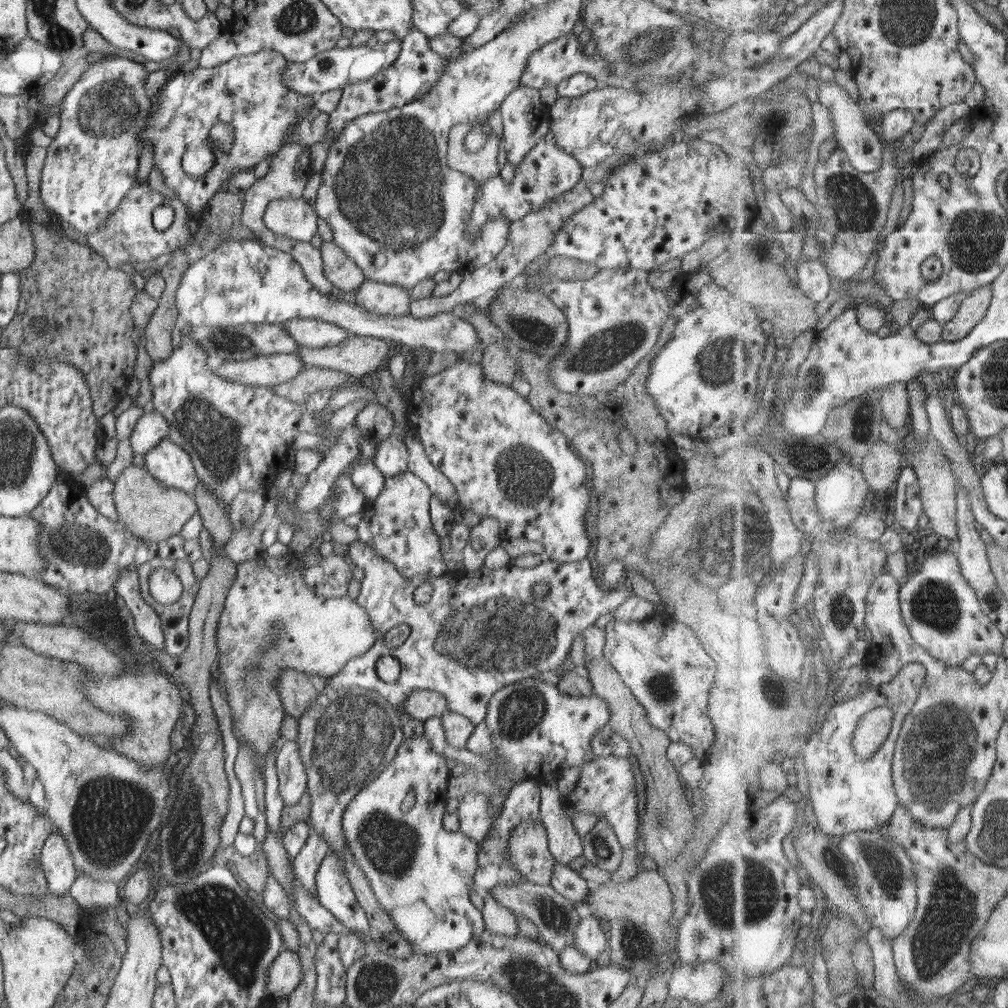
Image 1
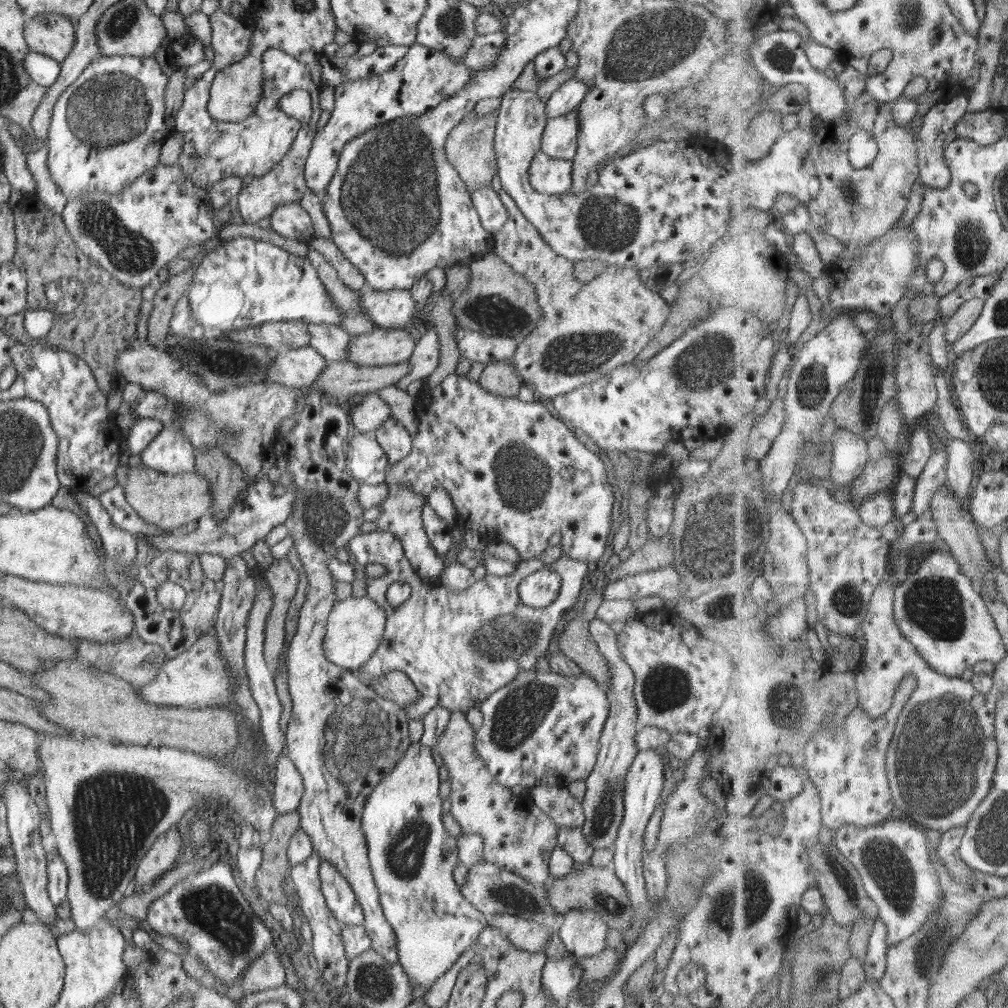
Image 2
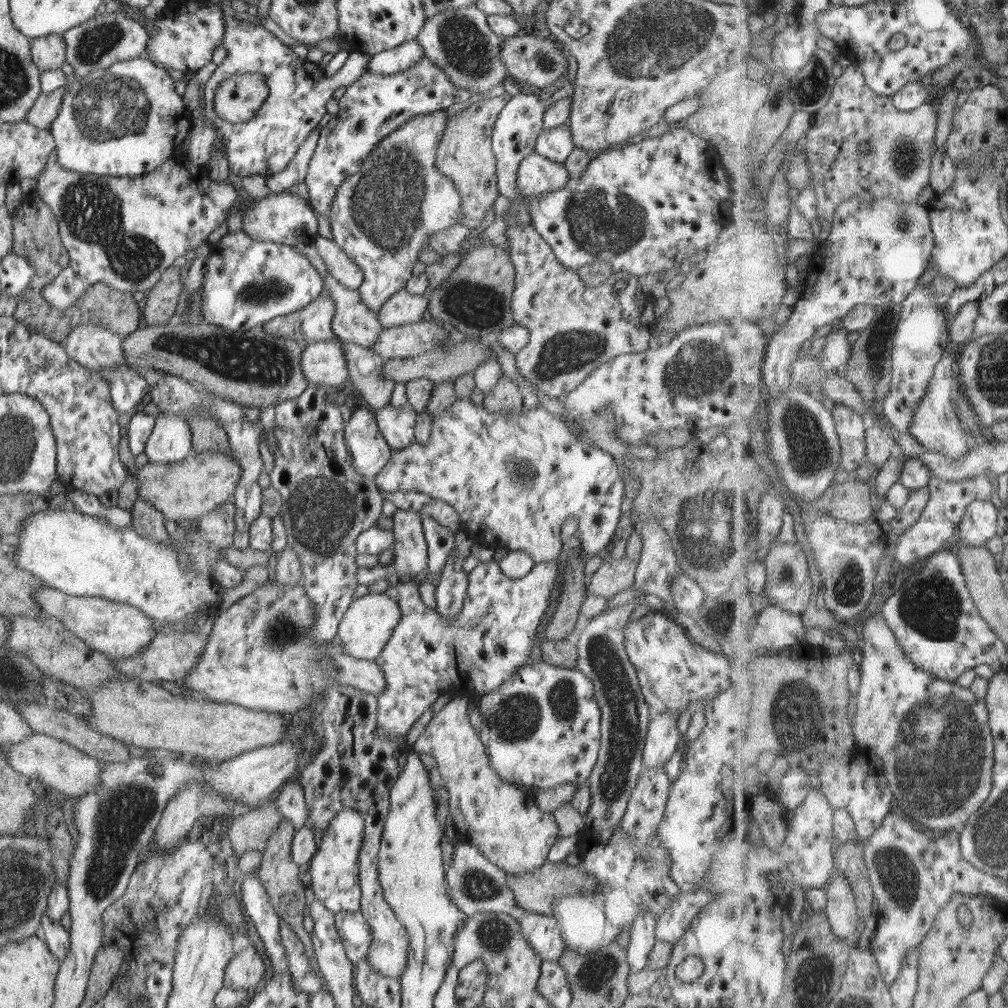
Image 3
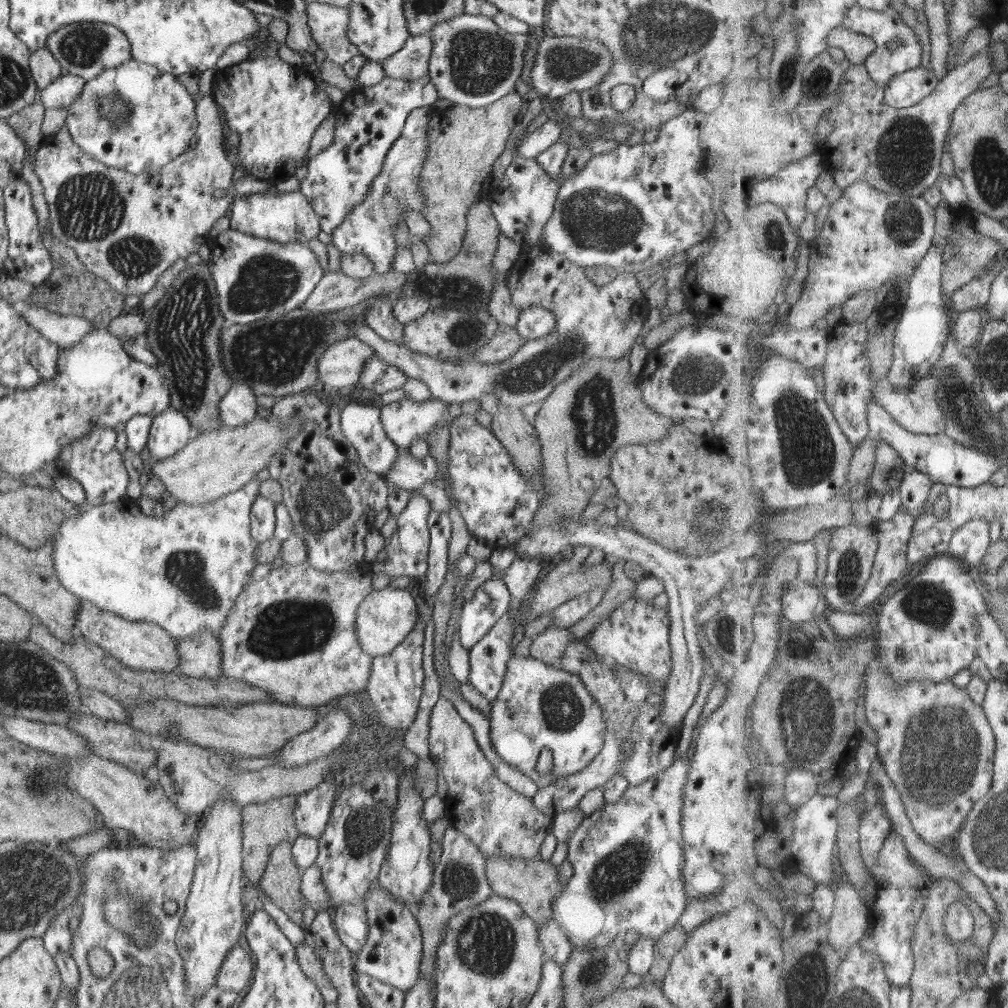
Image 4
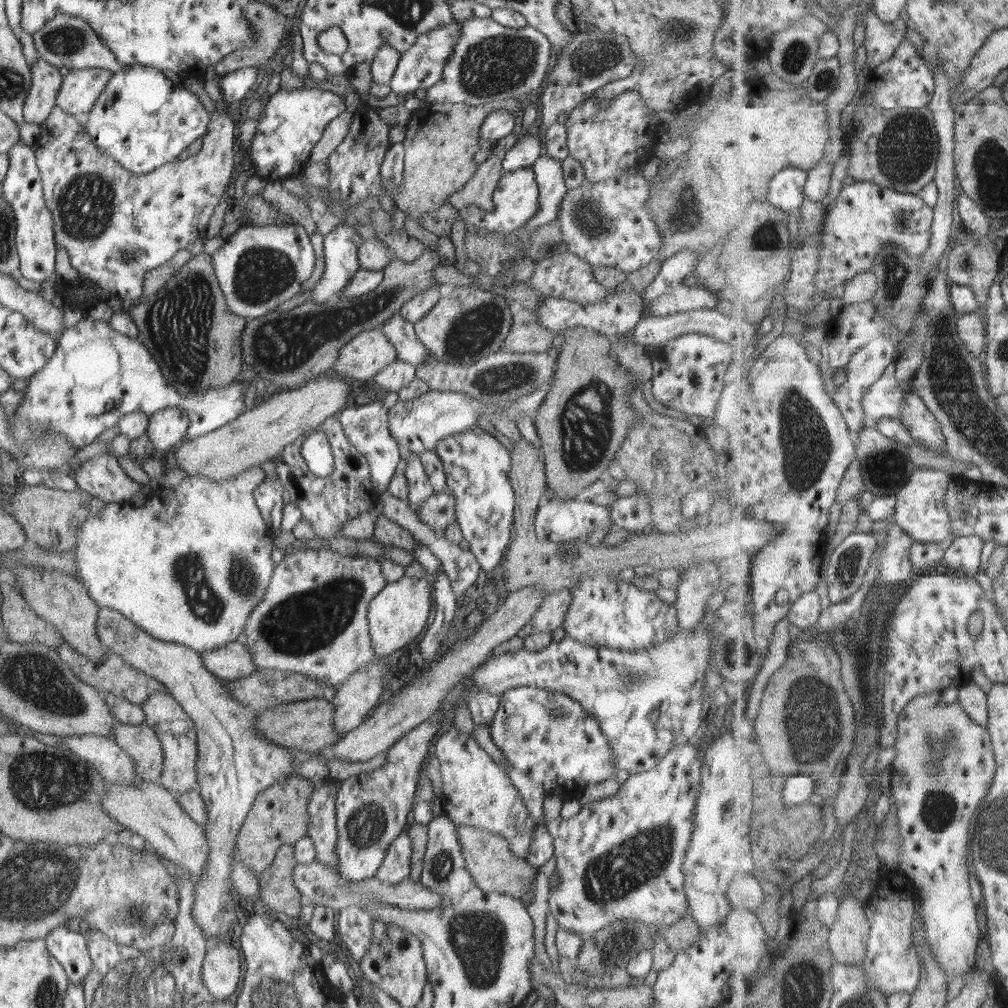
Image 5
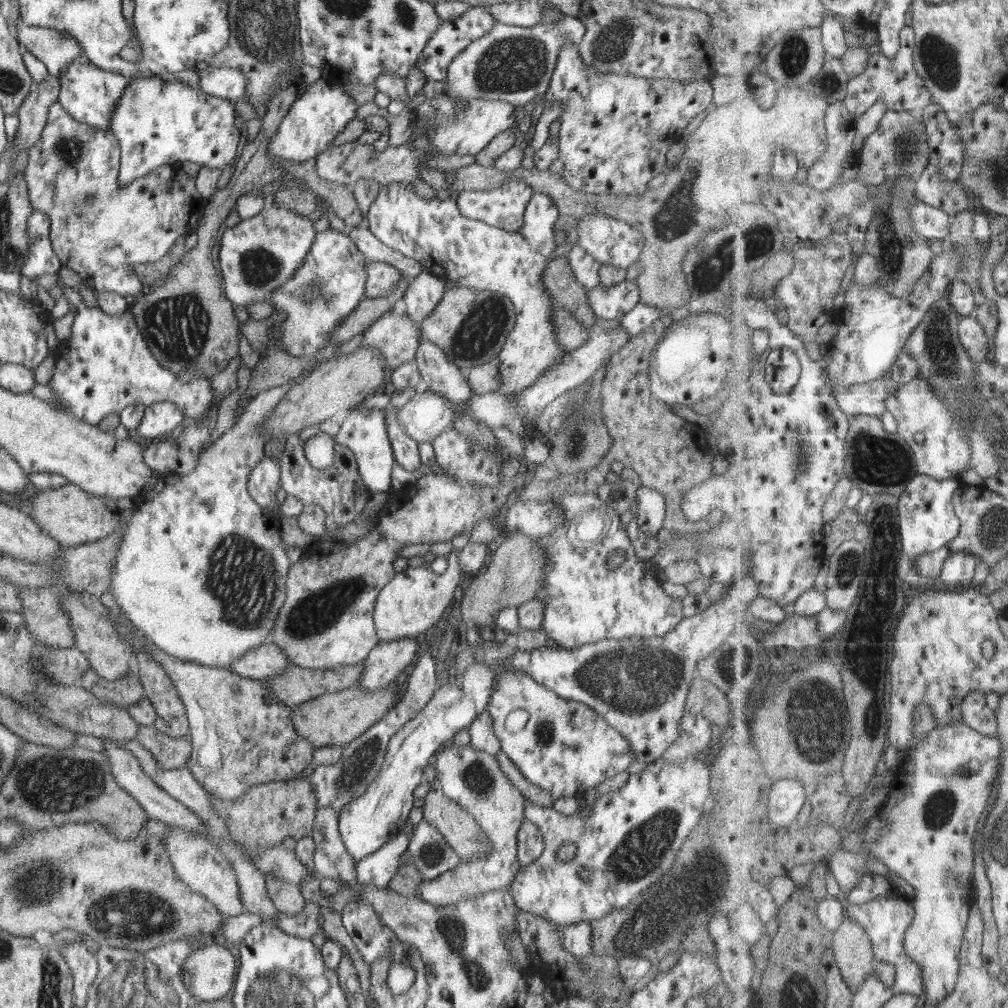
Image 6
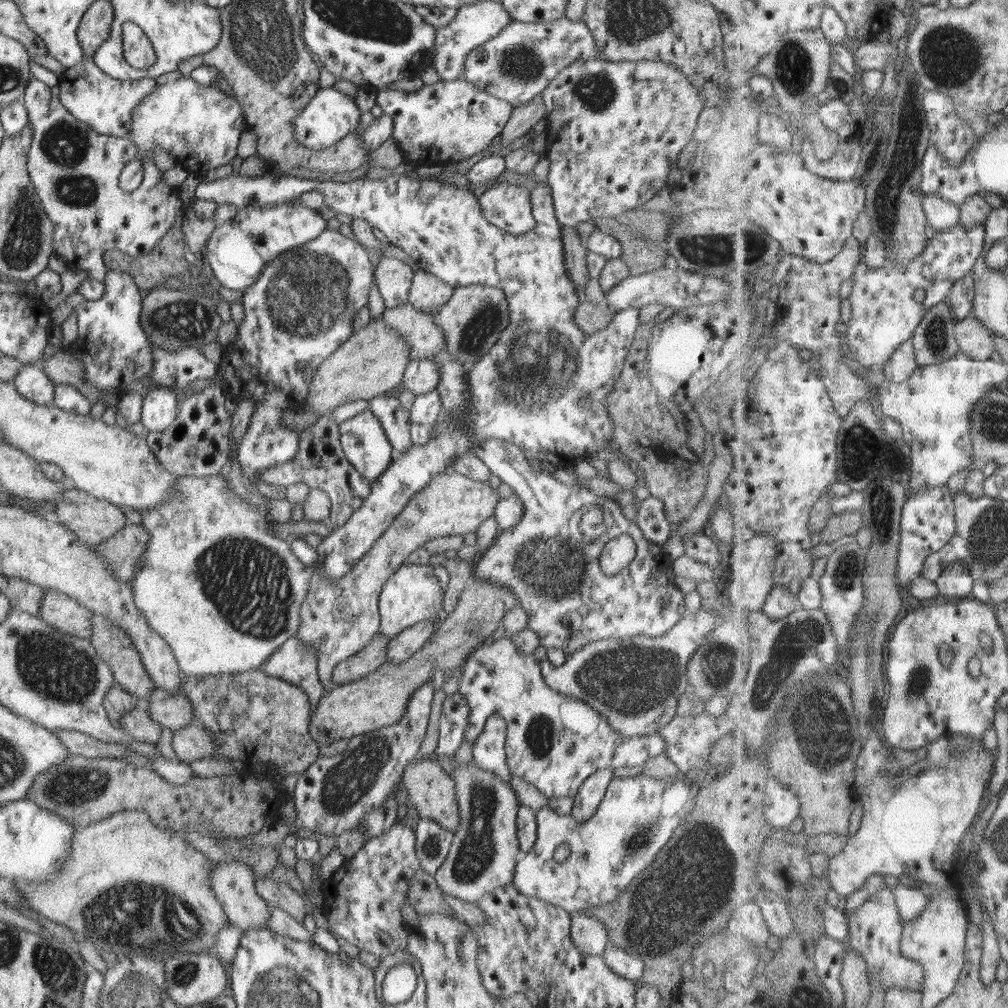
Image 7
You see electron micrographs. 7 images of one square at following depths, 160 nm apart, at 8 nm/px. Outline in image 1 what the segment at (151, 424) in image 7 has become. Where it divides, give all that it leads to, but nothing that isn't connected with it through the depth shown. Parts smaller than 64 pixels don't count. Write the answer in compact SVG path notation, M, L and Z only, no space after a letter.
M165 438L144 455L144 467L164 486L193 494L199 480L189 454Z

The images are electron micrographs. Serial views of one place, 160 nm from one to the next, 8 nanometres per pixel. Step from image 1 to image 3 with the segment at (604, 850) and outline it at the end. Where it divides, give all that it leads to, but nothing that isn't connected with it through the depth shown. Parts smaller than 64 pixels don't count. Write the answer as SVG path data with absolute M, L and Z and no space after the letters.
M644 593L636 598L634 604L620 605L596 616L584 628L577 642L575 668L590 678L601 708L600 750L587 782L591 799L585 814L585 827L598 834L621 823L643 770L643 750L652 713L640 691L634 665L625 651L624 633L626 621L645 598Z

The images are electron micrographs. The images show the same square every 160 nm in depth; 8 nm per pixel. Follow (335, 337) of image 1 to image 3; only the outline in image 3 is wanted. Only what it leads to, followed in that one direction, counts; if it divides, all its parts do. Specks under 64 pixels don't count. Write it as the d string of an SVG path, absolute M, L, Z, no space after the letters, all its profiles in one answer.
M340 341L343 350L349 385L362 393L366 406L375 413L391 401L391 393L398 382L383 376L386 356L376 349L363 347L351 342Z

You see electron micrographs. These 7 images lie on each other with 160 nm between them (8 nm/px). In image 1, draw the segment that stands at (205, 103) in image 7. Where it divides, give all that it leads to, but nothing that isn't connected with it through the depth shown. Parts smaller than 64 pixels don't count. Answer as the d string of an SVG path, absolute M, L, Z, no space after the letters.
M107 56L104 61L90 67L61 101L60 130L47 147L41 171L40 197L49 212L66 220L80 234L92 234L103 226L107 216L118 208L137 183L138 159L142 150L139 146L140 132L153 110L144 88L149 75L140 63L119 56Z

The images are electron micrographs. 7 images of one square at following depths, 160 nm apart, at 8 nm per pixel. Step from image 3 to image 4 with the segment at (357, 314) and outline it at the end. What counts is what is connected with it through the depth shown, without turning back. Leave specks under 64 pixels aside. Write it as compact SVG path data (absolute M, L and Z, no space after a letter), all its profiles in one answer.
M542 239L522 245L517 261L506 274L512 304L519 312L529 306L549 310L555 316L555 328L544 337L526 341L511 357L496 364L454 363L414 353L405 345L380 338L367 324L358 321L351 322L353 337L370 346L384 362L399 368L408 377L423 380L431 396L444 402L461 404L480 400L485 392L495 394L500 405L509 407L542 402L552 394L555 386L591 358L620 359L630 354L650 312L639 286L641 276L619 272L612 282L598 287L586 277L584 270L562 253L552 251Z

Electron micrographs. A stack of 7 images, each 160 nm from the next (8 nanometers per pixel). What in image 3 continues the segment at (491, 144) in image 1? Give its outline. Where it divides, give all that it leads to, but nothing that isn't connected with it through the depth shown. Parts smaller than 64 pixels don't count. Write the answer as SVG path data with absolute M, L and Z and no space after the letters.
M504 93L490 100L480 100L475 104L470 104L466 110L456 116L448 118L442 140L437 148L435 165L450 179L460 196L463 220L459 224L471 229L480 225L486 212L490 210L491 205L494 205L499 195L495 173L497 160L490 138L500 112L511 98L510 94Z

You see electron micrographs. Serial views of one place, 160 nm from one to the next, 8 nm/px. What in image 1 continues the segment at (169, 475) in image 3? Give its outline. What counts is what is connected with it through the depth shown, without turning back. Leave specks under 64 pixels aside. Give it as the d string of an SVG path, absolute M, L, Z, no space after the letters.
M131 465L122 471L114 483L113 497L119 522L134 537L144 543L160 543L180 534L183 526L196 514L195 495L158 482L145 467Z

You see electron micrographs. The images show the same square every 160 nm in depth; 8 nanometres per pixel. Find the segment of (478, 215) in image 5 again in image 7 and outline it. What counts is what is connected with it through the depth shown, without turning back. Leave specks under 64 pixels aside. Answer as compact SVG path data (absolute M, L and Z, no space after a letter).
M489 186L478 198L479 210L501 233L521 235L536 224L531 213L530 194L522 186Z

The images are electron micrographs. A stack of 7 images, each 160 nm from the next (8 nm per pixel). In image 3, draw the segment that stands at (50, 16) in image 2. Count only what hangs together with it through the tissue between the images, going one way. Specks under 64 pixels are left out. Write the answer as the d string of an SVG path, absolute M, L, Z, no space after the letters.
M49 34L33 38L31 58L40 72L61 69L66 61L66 43L62 35Z

